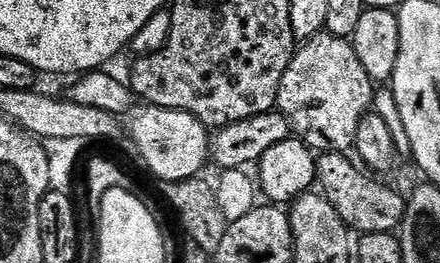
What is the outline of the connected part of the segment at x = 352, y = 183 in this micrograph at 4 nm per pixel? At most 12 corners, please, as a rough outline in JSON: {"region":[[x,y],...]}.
{"region":[[319,153],[321,194],[356,234],[395,233],[404,194],[341,153]]}

